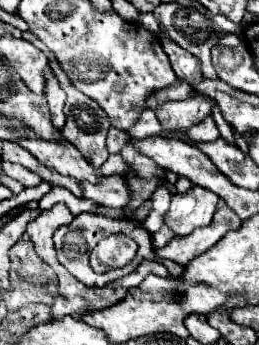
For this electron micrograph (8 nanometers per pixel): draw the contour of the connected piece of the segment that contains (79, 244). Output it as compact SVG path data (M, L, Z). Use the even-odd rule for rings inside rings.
M78 214L70 224L66 224L66 226L62 226L62 228L56 230L56 234L54 234L54 244L56 244L56 250L58 250L58 260L70 270L70 274L74 274L74 276L76 276L82 284L86 284L86 286L106 286L108 282L112 282L112 280L116 280L116 278L120 278L120 276L126 276L126 274L130 274L130 272L134 272L134 270L138 268L138 264L140 264L142 260L146 260L146 258L160 260L160 262L168 268L170 276L180 276L180 272L184 272L184 266L180 266L180 264L176 264L176 262L172 262L172 260L160 258L160 256L154 252L154 248L152 248L150 234L148 234L138 222L130 222L130 220L110 220L110 218L96 216L96 214ZM114 232L124 232L126 236L134 238L136 244L138 244L138 252L136 252L136 256L134 256L134 262L126 264L124 268L116 268L116 270L108 270L108 272L104 272L104 274L98 274L98 272L92 270L92 266L90 266L90 262L88 262L90 248L94 248L96 242L98 242L102 236L108 236L108 234L114 234Z

